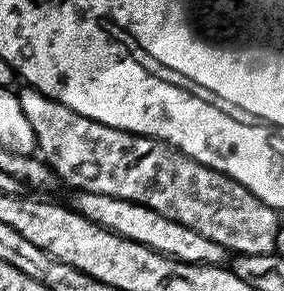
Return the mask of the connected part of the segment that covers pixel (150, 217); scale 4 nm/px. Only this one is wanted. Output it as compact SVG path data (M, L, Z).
M75 191L70 206L75 212L96 222L101 228L110 232L119 233L130 241L140 242L141 245L157 250L174 260L188 261L189 264L216 264L223 265L228 258L226 248L219 243L197 234L196 230L186 227L174 219L168 219L162 214L152 210L151 207L141 206L128 199L112 198L111 195L96 194L95 192Z

